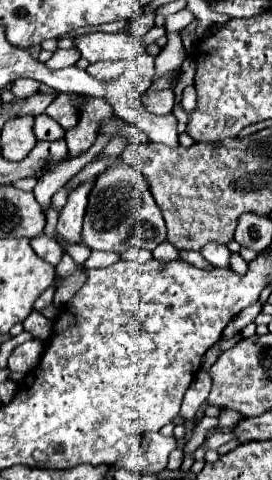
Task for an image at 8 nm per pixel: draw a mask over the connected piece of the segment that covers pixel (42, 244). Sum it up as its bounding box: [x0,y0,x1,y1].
[31,236,59,264]

